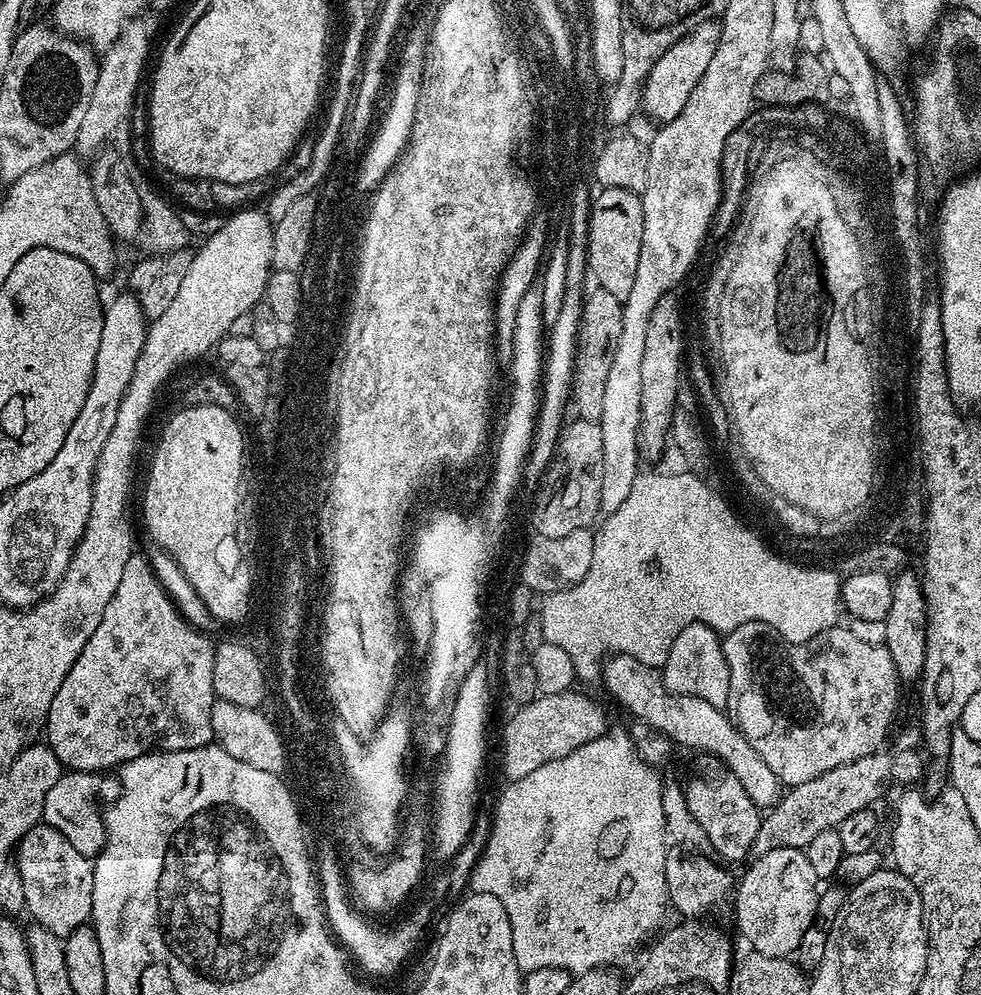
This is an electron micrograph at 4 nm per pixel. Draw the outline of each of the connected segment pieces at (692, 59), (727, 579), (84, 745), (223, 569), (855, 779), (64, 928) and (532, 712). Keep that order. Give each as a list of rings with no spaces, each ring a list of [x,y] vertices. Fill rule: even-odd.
[[[716,20],[702,22],[693,32],[686,34],[650,70],[647,80],[642,85],[642,108],[656,119],[656,122],[667,122],[682,114],[682,106],[686,106],[686,98],[694,94],[694,86],[706,74],[706,66],[710,66],[710,58],[714,58],[714,50],[720,45],[720,24]]]
[[[647,470],[641,471],[634,478],[634,486],[630,490],[630,498],[626,498],[626,502],[622,502],[622,506],[618,506],[618,510],[614,510],[613,512],[607,513],[604,525],[601,523],[599,527],[595,529],[595,536],[593,538],[594,542],[594,552],[593,552],[593,561],[590,563],[589,573],[586,574],[584,578],[577,585],[574,585],[570,589],[564,589],[561,592],[556,592],[552,595],[545,595],[543,597],[542,602],[544,605],[539,605],[538,608],[538,619],[540,621],[540,625],[544,630],[544,640],[549,644],[557,644],[558,646],[562,646],[562,650],[566,650],[566,654],[570,654],[570,660],[574,662],[574,670],[576,671],[577,677],[581,681],[583,680],[592,680],[601,675],[602,665],[609,654],[615,654],[618,652],[625,652],[626,654],[630,654],[634,658],[638,658],[642,662],[646,662],[651,666],[651,668],[660,668],[666,662],[666,654],[670,654],[670,646],[674,646],[674,638],[678,638],[678,634],[682,634],[682,630],[686,630],[686,626],[690,626],[691,624],[705,624],[706,626],[710,626],[715,630],[715,632],[719,632],[721,634],[727,634],[732,632],[738,626],[742,626],[746,622],[754,622],[755,620],[760,620],[763,624],[768,624],[775,632],[780,635],[780,637],[784,640],[790,641],[792,644],[797,646],[804,646],[811,642],[812,639],[816,637],[820,632],[825,632],[827,628],[833,627],[837,623],[836,620],[839,616],[842,616],[842,601],[840,599],[840,586],[842,583],[841,577],[837,575],[837,573],[833,571],[828,571],[827,568],[819,568],[813,566],[805,566],[800,562],[793,562],[791,559],[785,558],[783,555],[777,554],[771,547],[767,548],[766,545],[763,544],[762,541],[759,540],[757,533],[753,531],[749,525],[746,525],[736,516],[734,510],[726,504],[726,502],[720,503],[720,500],[717,500],[716,496],[712,496],[711,492],[708,492],[708,489],[704,488],[703,484],[696,483],[696,480],[692,479],[689,474],[686,473],[685,470],[678,470],[678,472],[672,472],[669,476],[659,476],[656,472],[647,472]]]
[[[133,554],[122,570],[114,598],[110,598],[102,613],[98,630],[90,634],[90,642],[82,646],[78,662],[70,666],[70,674],[66,674],[62,686],[58,686],[54,702],[50,702],[46,743],[63,767],[74,772],[99,773],[100,768],[114,768],[148,752],[209,747],[214,740],[212,706],[217,701],[214,688],[216,649],[204,635],[181,616],[155,576],[149,557]]]
[[[193,404],[181,407],[181,412],[176,412],[168,420],[168,425],[164,428],[164,433],[160,436],[160,445],[156,448],[156,457],[152,460],[152,469],[148,472],[148,485],[144,488],[144,524],[148,527],[148,532],[152,535],[152,540],[157,549],[164,549],[176,560],[183,574],[189,579],[198,592],[198,596],[205,604],[206,609],[212,616],[213,621],[230,625],[234,618],[239,618],[241,611],[246,610],[247,596],[247,567],[244,559],[240,557],[238,546],[236,545],[236,522],[238,520],[238,477],[240,476],[240,450],[241,439],[244,428],[235,419],[233,413],[222,410],[218,406],[202,406]]]
[[[908,748],[894,754],[888,751],[881,750],[874,755],[864,755],[850,763],[836,766],[833,770],[820,774],[818,778],[787,789],[761,819],[749,857],[755,860],[774,849],[788,848],[789,844],[805,849],[815,835],[827,828],[839,827],[847,815],[871,807],[888,782],[900,782],[904,784],[902,786],[910,786],[913,785],[910,783],[923,777],[926,762],[924,764],[916,751]]]
[[[43,822],[36,824],[21,837],[14,852],[14,863],[22,876],[27,915],[32,915],[39,927],[63,938],[91,921],[94,898],[93,861],[78,854],[78,850],[74,850],[74,846],[58,830]]]
[[[569,690],[562,694],[540,694],[536,699],[519,705],[516,713],[508,720],[504,728],[504,772],[509,781],[526,778],[526,774],[534,774],[538,766],[554,762],[558,758],[566,758],[574,750],[586,746],[586,742],[594,742],[609,731],[608,716],[600,704],[595,704],[584,692]]]

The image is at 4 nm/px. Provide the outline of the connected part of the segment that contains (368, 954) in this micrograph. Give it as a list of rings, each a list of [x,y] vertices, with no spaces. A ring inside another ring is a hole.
[[[497,793],[481,795],[480,806],[477,809],[476,819],[472,832],[466,843],[461,846],[454,857],[449,859],[448,868],[443,872],[442,876],[433,880],[426,896],[423,898],[420,909],[413,909],[410,913],[412,920],[408,922],[406,930],[402,928],[400,932],[394,934],[380,934],[374,932],[372,928],[368,928],[369,919],[366,919],[359,911],[353,907],[334,906],[326,907],[325,912],[328,916],[329,927],[332,929],[333,935],[337,941],[353,956],[353,959],[358,960],[359,964],[370,974],[374,974],[380,978],[393,979],[396,974],[394,968],[398,965],[398,960],[404,958],[408,954],[408,950],[414,946],[422,924],[427,917],[433,917],[438,904],[448,898],[457,899],[463,895],[469,887],[472,872],[476,868],[477,862],[480,860],[482,853],[485,852],[486,842],[489,841],[489,836],[492,833],[494,811],[497,808],[499,795]],[[357,912],[357,913],[356,913]],[[362,916],[362,917],[361,917]]]

